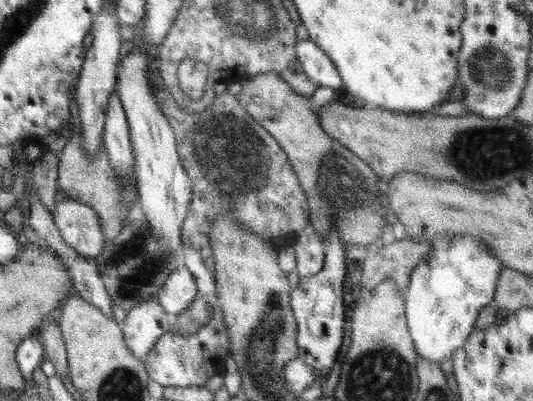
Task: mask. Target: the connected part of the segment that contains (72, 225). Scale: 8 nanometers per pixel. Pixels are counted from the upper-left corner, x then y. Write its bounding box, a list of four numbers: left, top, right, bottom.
[53,199,104,259]

